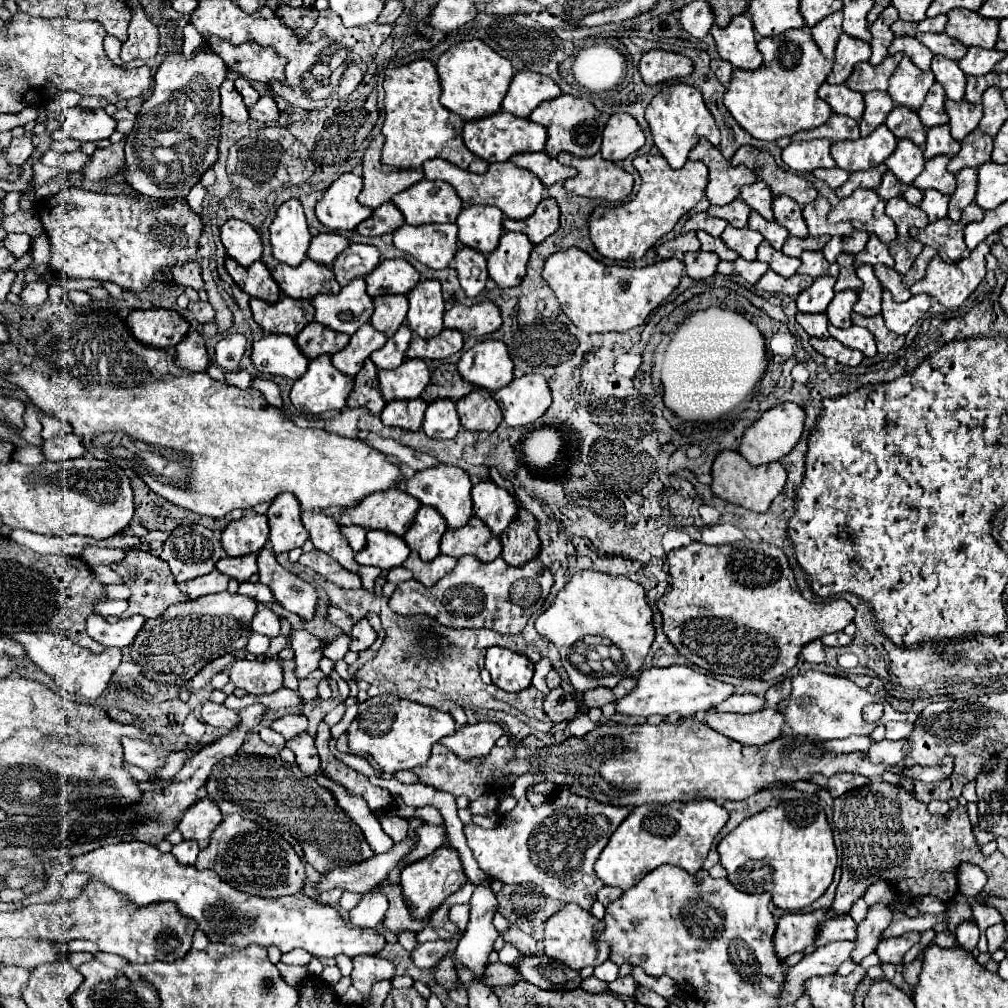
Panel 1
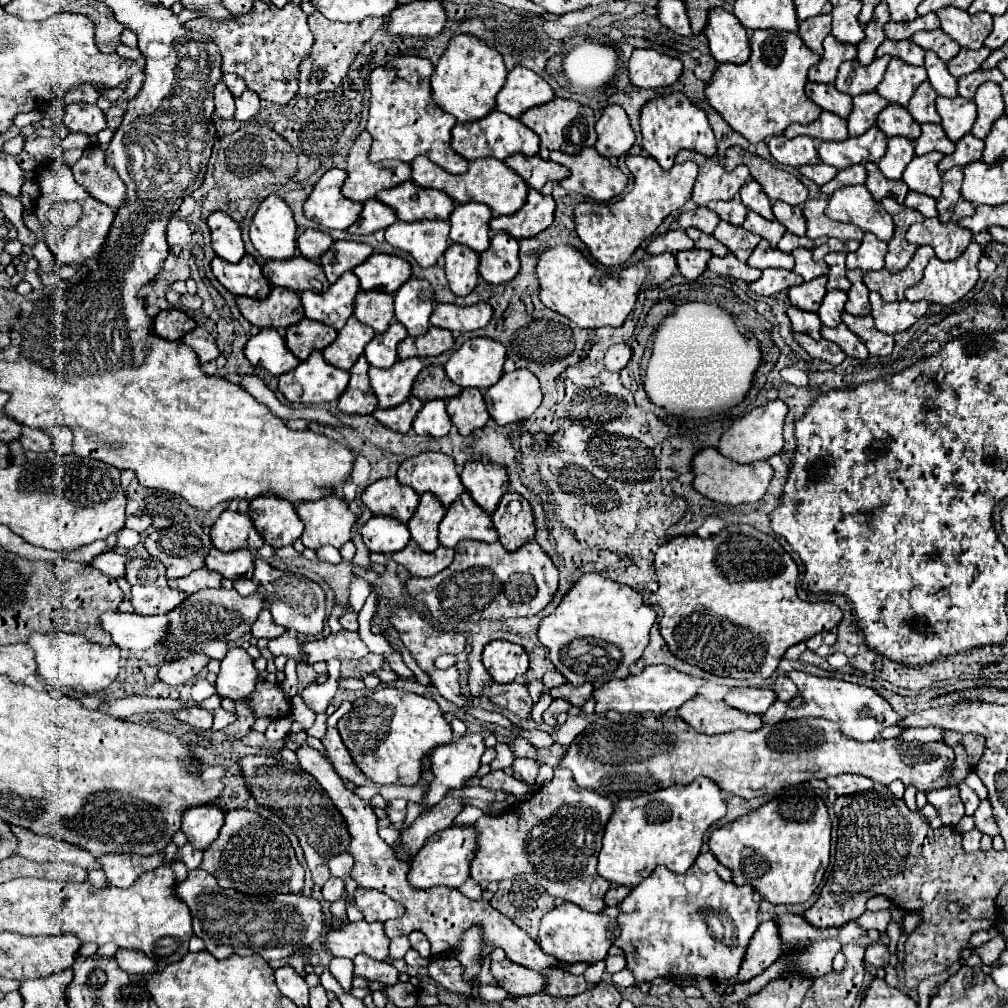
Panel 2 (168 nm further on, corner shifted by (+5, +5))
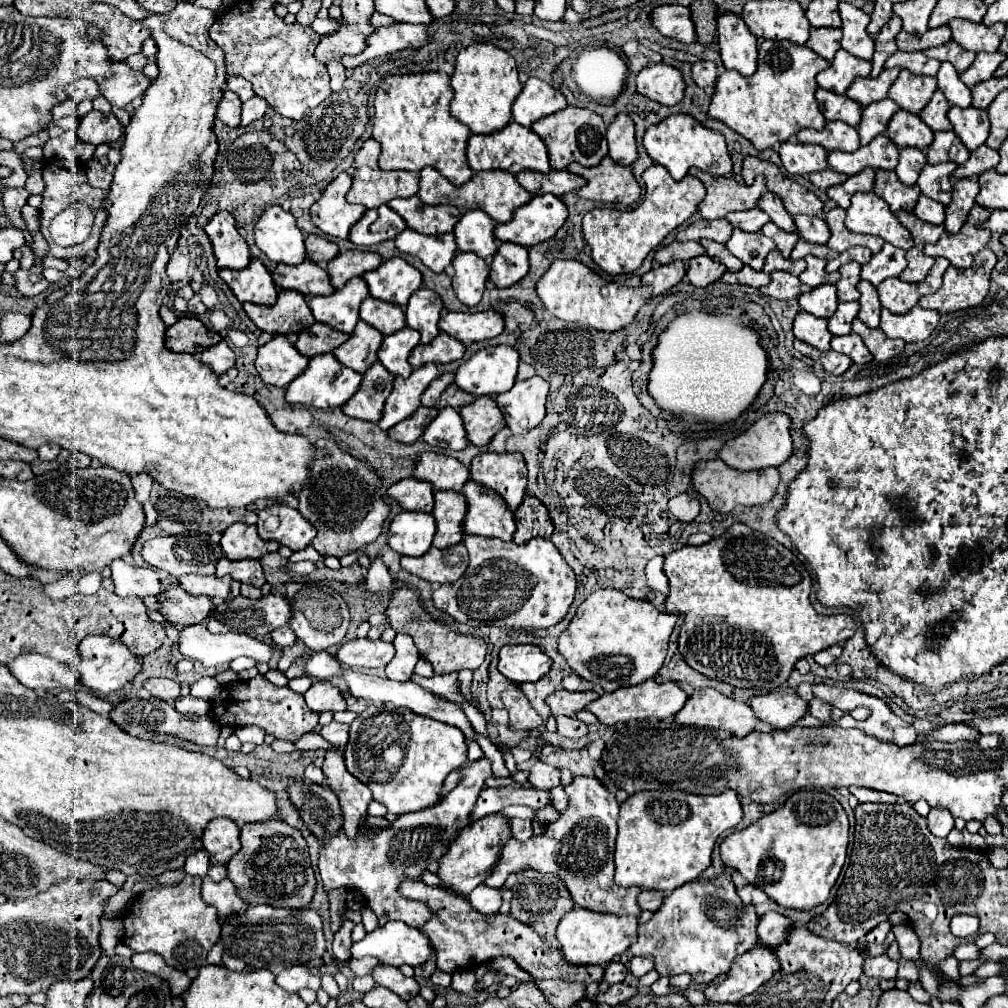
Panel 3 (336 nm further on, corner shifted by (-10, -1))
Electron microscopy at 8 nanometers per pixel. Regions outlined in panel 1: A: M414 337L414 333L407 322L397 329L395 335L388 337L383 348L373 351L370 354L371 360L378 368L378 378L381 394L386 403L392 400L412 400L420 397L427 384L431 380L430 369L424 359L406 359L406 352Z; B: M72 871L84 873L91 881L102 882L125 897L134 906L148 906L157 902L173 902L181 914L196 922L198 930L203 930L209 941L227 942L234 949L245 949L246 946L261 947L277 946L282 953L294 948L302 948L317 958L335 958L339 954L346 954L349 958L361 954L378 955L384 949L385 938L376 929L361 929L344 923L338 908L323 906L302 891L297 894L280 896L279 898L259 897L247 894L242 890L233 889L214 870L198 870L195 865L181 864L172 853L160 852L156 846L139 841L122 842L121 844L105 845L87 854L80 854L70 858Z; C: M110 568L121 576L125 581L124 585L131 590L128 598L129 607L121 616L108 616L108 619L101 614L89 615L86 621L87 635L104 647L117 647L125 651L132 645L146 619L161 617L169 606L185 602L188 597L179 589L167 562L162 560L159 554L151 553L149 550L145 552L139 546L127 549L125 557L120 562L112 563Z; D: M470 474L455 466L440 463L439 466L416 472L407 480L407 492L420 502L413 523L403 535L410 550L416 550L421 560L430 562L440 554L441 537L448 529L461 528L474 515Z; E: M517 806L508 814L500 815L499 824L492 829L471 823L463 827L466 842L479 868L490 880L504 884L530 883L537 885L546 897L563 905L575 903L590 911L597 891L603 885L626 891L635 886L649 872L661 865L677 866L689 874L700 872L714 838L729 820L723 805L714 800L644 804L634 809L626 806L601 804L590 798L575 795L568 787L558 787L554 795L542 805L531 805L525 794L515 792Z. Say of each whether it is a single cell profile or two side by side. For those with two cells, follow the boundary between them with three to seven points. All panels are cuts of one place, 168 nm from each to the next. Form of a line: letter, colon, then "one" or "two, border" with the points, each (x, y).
A: two, border (405, 358), (394, 368), (378, 369)
B: one
C: two, border (145, 619), (136, 614), (118, 618), (113, 622), (107, 620)
D: two, border (420, 505), (432, 505), (444, 517), (447, 529)
E: two, border (632, 809), (612, 832), (604, 848), (593, 863), (594, 873), (604, 884)

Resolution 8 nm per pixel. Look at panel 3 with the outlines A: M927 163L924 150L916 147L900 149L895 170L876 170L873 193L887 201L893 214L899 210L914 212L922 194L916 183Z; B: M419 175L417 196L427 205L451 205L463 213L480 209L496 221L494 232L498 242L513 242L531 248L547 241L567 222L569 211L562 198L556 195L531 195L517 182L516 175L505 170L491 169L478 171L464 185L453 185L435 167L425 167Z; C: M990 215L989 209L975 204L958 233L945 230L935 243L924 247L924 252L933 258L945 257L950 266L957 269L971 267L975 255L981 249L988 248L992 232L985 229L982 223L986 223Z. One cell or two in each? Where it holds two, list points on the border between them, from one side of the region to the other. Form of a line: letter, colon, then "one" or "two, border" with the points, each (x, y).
A: two, border (894, 170), (894, 173), (902, 182), (907, 185), (915, 185)
B: two, border (534, 196), (520, 206), (506, 222), (498, 222), (496, 224)
C: one

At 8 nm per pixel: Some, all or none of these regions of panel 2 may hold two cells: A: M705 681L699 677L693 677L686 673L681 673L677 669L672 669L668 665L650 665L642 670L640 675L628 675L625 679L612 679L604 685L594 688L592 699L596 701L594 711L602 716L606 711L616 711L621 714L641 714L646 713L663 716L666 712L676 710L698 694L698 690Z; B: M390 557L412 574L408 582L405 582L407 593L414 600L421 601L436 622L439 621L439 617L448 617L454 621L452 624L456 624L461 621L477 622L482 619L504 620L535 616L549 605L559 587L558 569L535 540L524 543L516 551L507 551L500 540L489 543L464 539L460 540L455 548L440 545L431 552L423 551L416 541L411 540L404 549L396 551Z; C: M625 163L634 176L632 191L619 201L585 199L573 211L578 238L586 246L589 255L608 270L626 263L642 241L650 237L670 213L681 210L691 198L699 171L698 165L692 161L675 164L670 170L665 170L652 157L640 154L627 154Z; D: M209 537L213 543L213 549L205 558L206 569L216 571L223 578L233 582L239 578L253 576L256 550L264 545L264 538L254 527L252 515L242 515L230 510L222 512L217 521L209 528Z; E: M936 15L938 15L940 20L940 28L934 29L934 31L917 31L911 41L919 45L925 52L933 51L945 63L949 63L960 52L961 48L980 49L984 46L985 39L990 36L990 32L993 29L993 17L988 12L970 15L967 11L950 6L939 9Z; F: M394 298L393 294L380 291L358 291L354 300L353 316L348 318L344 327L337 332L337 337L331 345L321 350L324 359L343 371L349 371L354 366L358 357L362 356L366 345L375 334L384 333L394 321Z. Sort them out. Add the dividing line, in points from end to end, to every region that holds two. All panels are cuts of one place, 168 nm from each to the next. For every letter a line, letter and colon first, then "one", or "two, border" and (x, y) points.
A: one
B: two, border (455, 548), (451, 563), (447, 567), (432, 576), (412, 576)
C: one
D: two, border (213, 548), (224, 552), (247, 548), (255, 553)
E: two, border (940, 28), (951, 37), (960, 48)
F: two, border (353, 316), (366, 324), (375, 333)

